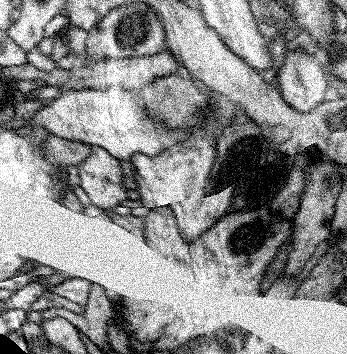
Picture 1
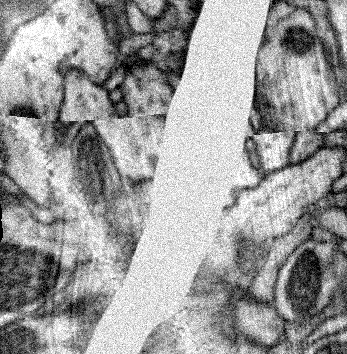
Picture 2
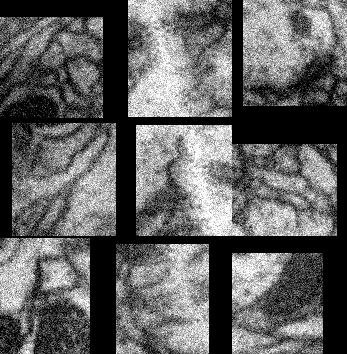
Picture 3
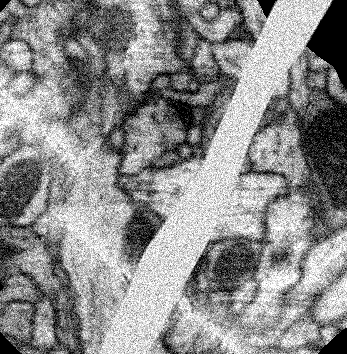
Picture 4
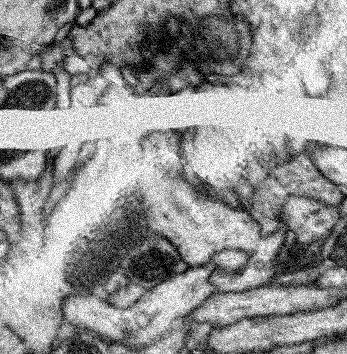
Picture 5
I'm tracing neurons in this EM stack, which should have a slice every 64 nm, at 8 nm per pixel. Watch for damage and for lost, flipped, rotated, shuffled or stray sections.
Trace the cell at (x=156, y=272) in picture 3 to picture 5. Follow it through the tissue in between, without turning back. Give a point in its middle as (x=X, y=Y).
(x=125, y=298)

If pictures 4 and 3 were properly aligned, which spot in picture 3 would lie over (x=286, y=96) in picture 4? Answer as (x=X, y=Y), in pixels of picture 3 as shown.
(x=326, y=204)

